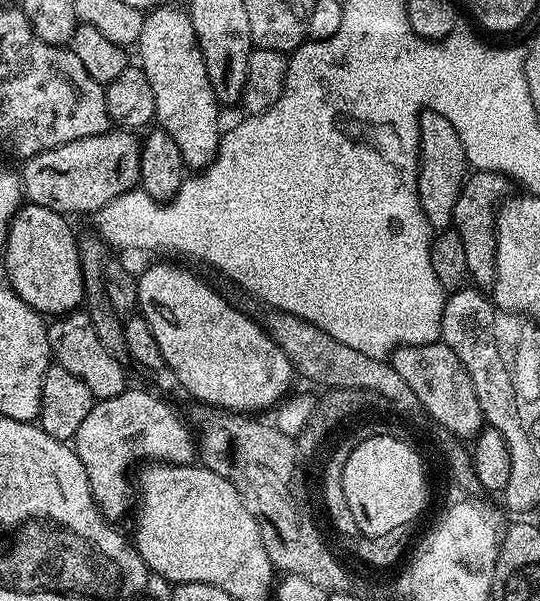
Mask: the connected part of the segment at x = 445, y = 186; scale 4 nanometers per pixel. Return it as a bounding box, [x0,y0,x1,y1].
[416,110,470,230]

